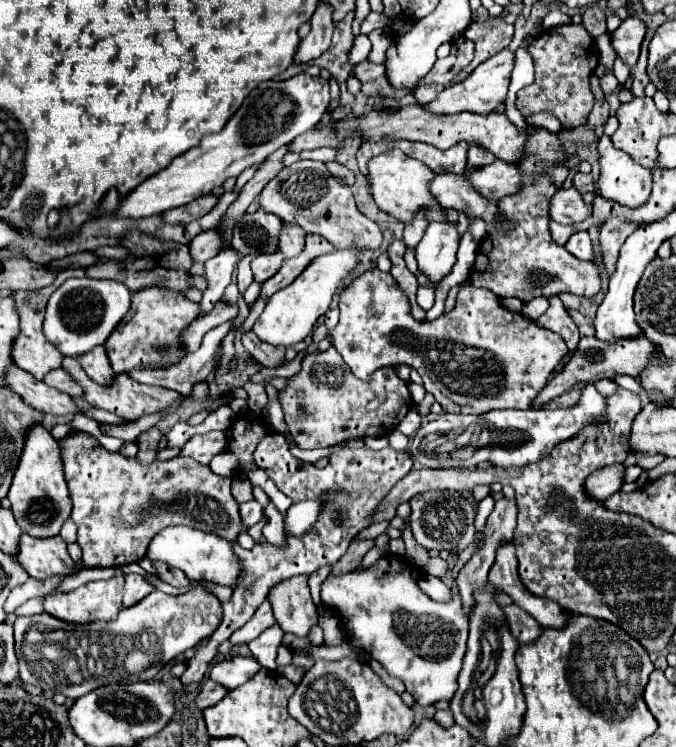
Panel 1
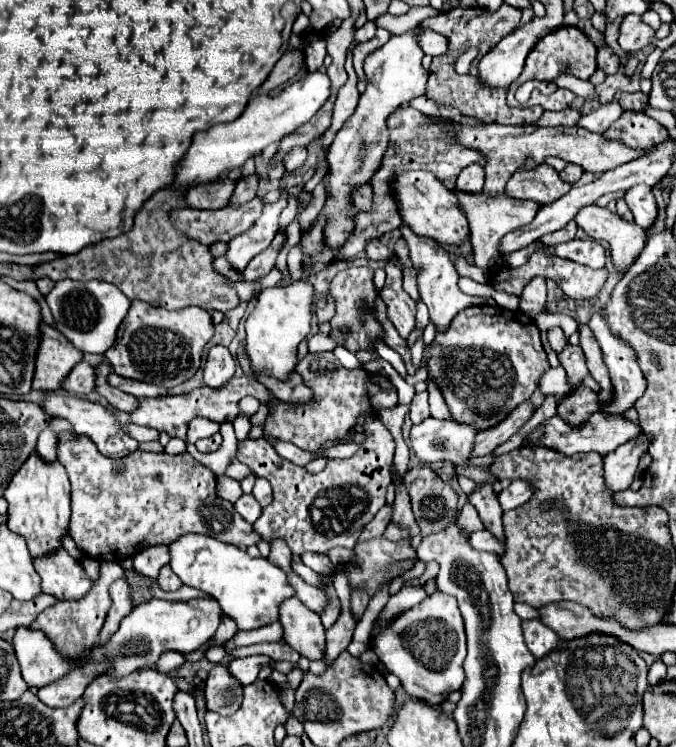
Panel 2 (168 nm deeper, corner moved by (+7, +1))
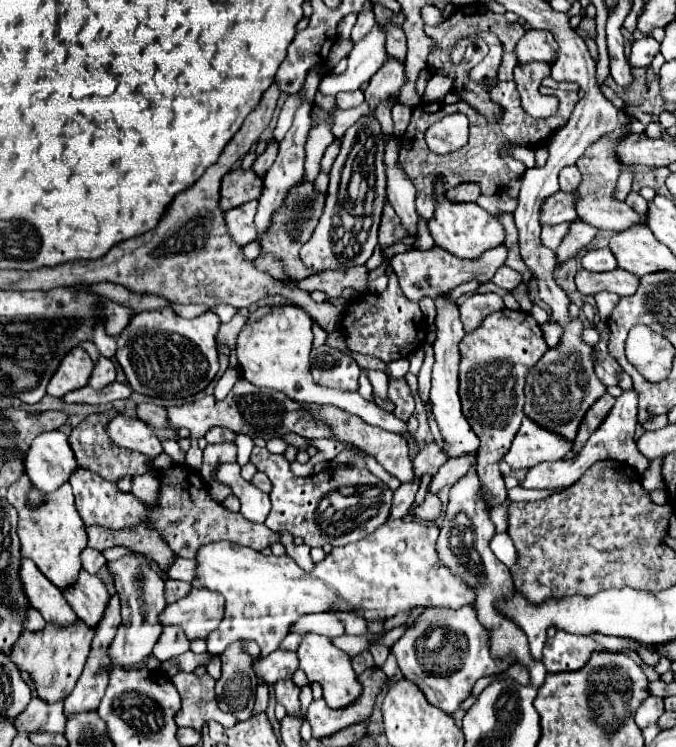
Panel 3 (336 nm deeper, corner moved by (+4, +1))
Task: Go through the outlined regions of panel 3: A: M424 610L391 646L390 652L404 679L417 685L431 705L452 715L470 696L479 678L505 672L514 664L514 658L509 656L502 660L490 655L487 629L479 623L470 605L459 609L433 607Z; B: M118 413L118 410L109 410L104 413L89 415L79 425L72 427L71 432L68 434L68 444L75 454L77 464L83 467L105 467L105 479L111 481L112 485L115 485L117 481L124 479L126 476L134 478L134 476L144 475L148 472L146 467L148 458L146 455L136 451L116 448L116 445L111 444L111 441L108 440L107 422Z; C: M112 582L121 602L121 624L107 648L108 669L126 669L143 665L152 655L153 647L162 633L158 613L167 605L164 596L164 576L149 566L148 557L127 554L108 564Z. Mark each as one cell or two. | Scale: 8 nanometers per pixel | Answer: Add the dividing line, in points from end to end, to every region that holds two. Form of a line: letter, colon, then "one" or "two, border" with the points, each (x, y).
A: one
B: one
C: one

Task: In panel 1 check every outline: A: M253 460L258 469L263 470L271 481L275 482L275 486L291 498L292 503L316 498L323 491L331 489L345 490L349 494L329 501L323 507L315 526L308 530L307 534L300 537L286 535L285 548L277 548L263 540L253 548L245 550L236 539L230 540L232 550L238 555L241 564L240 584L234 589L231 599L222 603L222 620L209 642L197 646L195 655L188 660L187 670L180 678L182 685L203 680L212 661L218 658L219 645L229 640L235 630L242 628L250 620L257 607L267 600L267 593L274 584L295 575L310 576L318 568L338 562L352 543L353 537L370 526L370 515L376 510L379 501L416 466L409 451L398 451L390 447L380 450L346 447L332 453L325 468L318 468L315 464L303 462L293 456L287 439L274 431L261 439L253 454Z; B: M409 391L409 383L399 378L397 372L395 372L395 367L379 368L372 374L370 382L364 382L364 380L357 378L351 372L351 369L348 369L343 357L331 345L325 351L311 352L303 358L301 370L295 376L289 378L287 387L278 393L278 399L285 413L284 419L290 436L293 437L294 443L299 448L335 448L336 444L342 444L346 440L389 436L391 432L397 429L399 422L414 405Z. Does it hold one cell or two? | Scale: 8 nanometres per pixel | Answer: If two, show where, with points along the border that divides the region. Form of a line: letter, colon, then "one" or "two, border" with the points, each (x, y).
A: one
B: one

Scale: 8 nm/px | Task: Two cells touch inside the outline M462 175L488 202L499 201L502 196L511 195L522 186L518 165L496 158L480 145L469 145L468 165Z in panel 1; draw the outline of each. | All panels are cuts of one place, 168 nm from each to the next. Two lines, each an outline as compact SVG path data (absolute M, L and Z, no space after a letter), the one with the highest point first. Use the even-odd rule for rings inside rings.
M469 145L468 165L470 169L482 169L483 166L487 166L495 160L498 158L493 153L488 153L480 145Z
M501 159L482 169L470 169L467 165L462 175L488 202L499 201L502 196L511 195L522 186L518 165Z

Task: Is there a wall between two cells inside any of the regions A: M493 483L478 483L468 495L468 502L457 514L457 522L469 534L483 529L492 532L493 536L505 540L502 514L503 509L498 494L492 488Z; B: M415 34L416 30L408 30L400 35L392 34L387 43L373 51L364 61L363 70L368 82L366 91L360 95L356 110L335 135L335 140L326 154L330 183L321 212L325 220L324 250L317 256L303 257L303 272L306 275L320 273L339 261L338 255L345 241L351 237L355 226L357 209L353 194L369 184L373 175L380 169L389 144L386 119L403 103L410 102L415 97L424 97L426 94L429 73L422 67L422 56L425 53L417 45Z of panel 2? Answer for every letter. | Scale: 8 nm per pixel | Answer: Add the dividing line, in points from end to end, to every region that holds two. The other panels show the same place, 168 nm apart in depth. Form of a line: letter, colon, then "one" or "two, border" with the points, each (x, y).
A: two, border (468, 503), (475, 508), (485, 528)
B: one

